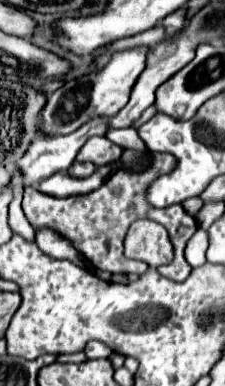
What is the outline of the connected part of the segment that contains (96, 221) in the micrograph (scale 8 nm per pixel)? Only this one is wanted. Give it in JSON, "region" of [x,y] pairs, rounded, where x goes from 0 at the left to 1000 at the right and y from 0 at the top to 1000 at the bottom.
{"region":[[[676,394],[667,425],[649,435],[631,435],[631,440],[533,435],[453,477],[453,487],[436,487],[382,508],[302,508],[302,513],[213,513],[204,508],[204,513],[187,513],[187,497],[169,497],[151,487],[116,487],[107,518],[98,518],[98,544],[151,591],[213,585],[213,591],[258,596],[276,611],[311,617],[329,627],[329,637],[436,699],[480,699],[498,710],[613,710],[613,715],[631,715],[658,699],[658,684],[604,679],[604,674],[560,674],[551,611],[596,570],[622,570],[622,565],[693,570],[747,596],[764,637],[773,637],[773,674],[738,689],[702,689],[702,705],[729,720],[756,720],[773,731],[818,731],[853,705],[844,684],[818,668],[818,642],[827,642],[827,627],[853,617],[853,606],[880,596],[871,565],[853,554],[836,554],[809,539],[809,528],[773,528],[747,539],[684,539],[684,534],[658,534],[658,523],[640,513],[640,492],[649,492],[658,472],[676,472],[676,461],[693,461],[711,451],[738,451],[747,440],[764,440],[764,430],[773,430],[773,409],[756,399]]]}

